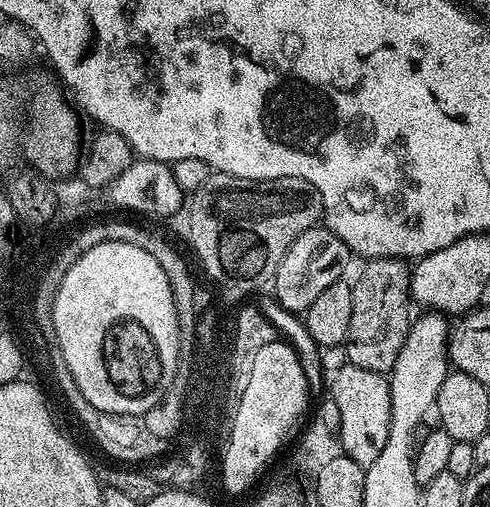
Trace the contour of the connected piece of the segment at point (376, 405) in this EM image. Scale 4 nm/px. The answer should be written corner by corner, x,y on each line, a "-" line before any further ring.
350,363
335,371
329,381
329,397
337,403
338,410
341,411
338,444
343,444
342,452
345,456
364,467
371,465
373,459
381,455
385,439
389,439
390,386
391,382
384,374
365,371
365,367
357,367

